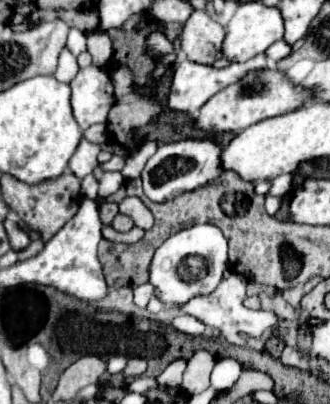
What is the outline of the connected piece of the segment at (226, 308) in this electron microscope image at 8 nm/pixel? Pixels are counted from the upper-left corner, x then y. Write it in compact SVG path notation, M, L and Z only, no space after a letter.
M231 272L228 279L224 279L218 289L210 295L192 299L190 303L186 303L186 307L180 307L180 311L194 315L196 319L200 319L204 325L214 327L222 333L222 337L232 337L232 335L246 335L246 337L262 337L266 331L272 331L278 325L278 317L272 311L252 311L248 307L244 307L244 298L246 296L247 280L243 275Z

